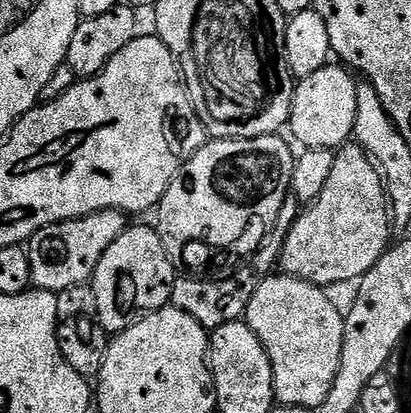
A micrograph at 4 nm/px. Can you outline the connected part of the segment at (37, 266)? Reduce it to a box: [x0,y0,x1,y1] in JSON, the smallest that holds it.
[26,210,129,292]

